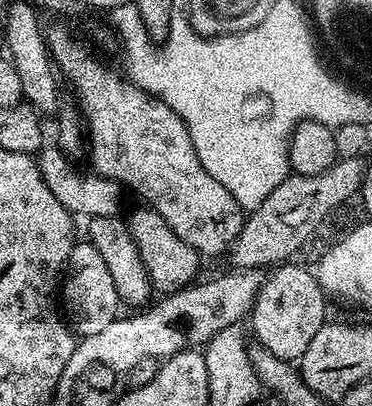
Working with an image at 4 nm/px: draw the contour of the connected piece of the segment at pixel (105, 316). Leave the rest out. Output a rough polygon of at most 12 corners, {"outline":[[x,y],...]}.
{"outline":[[88,240],[69,253],[59,294],[81,338],[123,306],[107,260]]}

